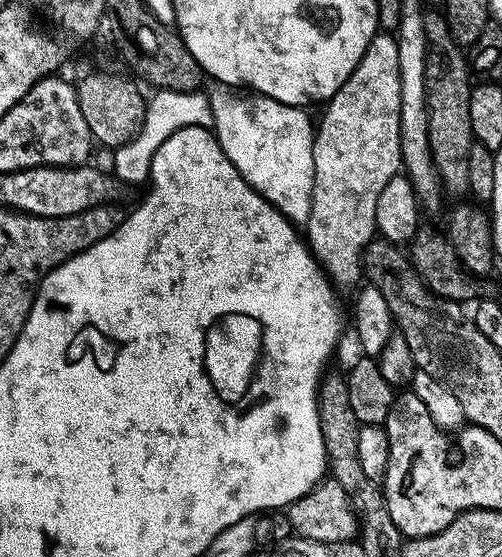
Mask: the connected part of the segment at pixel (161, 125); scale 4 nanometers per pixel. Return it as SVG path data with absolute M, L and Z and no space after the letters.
M159 89L149 96L144 108L139 132L124 145L115 148L113 174L119 182L145 184L150 177L154 152L174 133L186 126L213 128L213 111L209 96L202 91L194 93L172 92Z

